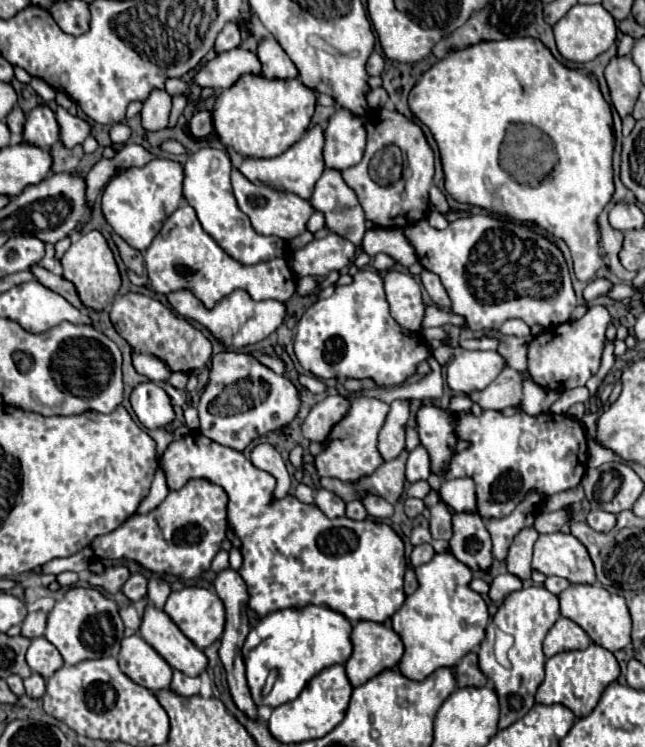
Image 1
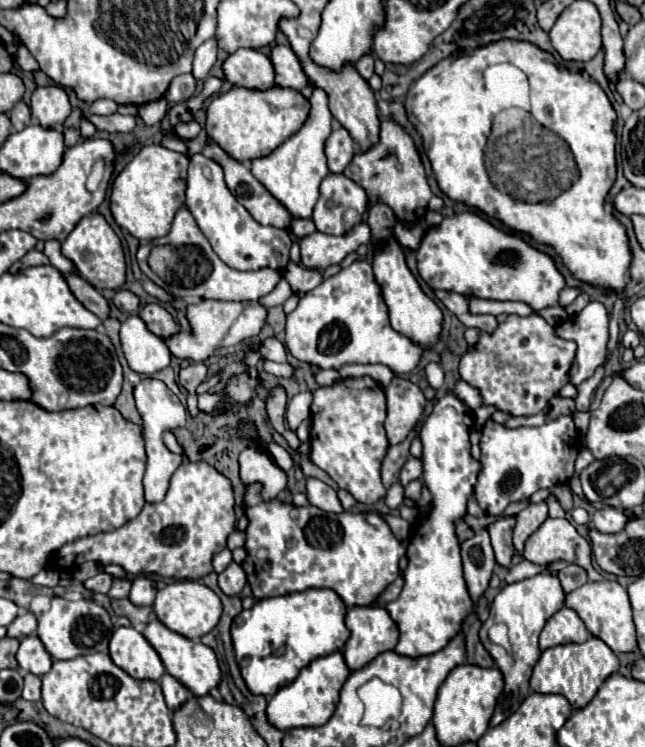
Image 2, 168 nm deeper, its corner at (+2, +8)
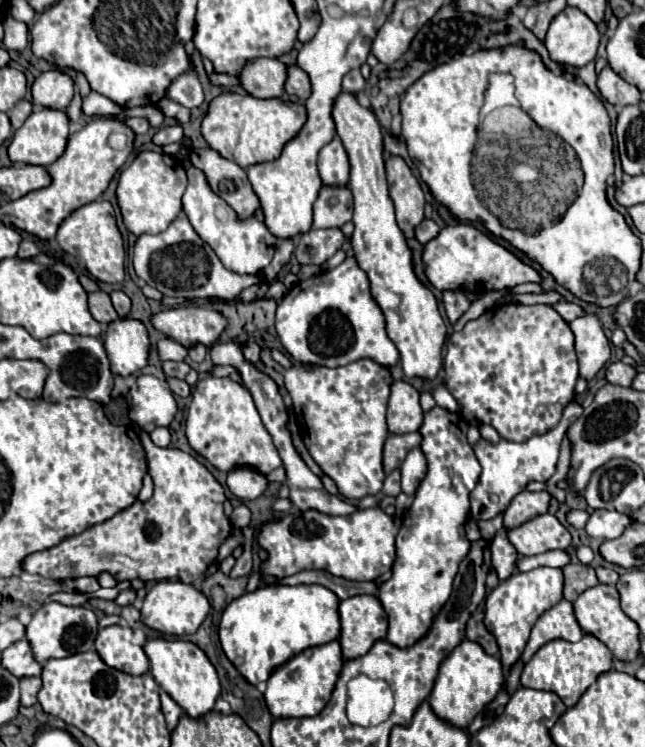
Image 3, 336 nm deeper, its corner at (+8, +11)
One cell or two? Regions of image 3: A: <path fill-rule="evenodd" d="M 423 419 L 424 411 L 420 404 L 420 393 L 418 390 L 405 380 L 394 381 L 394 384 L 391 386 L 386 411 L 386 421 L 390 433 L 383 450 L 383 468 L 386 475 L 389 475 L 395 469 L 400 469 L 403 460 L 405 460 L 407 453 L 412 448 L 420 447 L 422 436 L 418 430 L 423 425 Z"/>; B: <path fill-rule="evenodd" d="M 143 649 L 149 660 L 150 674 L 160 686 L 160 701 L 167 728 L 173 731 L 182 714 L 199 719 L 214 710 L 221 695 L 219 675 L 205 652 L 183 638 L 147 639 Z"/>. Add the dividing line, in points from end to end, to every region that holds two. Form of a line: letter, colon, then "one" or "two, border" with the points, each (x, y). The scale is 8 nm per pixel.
A: two, border (417, 431), (403, 433), (390, 433)
B: two, border (161, 690), (180, 707), (183, 713)

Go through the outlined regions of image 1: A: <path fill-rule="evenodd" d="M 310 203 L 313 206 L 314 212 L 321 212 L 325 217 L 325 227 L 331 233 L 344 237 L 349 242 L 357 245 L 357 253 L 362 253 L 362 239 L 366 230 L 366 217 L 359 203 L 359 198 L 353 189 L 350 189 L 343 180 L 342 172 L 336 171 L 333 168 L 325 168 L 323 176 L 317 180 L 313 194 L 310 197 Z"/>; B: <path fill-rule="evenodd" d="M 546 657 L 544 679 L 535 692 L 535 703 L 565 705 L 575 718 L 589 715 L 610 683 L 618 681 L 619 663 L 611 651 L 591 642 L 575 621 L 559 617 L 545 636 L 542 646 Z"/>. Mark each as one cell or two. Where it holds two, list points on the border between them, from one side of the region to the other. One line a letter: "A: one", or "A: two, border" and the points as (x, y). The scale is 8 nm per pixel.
A: one
B: two, border (592, 644), (582, 649), (557, 652), (546, 658)

